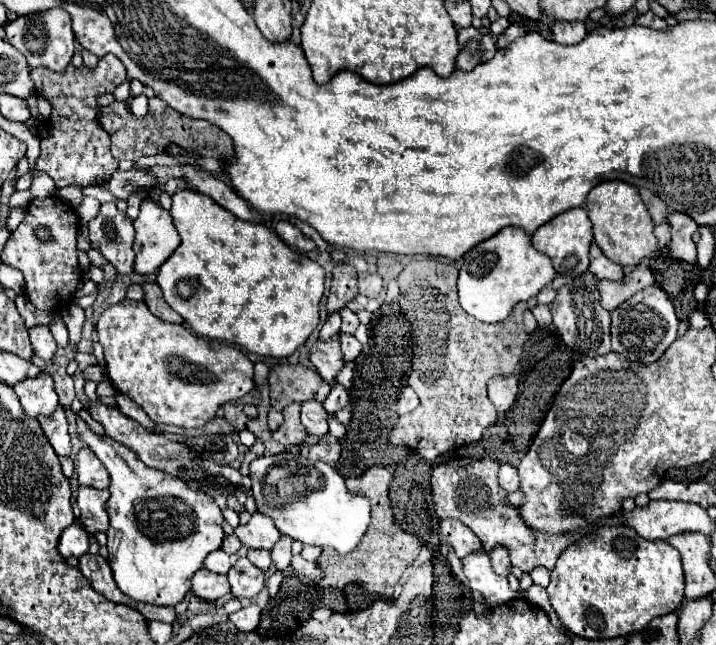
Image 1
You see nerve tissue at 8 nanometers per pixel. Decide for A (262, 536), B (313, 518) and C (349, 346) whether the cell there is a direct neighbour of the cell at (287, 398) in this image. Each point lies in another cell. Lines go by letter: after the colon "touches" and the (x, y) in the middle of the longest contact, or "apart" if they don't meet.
A: apart
B: apart
C: apart

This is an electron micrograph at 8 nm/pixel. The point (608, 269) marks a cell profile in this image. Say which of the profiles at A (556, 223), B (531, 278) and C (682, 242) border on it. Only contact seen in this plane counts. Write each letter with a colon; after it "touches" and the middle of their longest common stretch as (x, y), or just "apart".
A: touches (588, 256)
B: apart
C: apart

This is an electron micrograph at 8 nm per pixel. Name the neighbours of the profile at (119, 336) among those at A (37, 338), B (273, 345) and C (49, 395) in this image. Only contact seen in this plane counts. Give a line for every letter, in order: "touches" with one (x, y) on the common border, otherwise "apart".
A: apart
B: touches (213, 339)
C: apart

